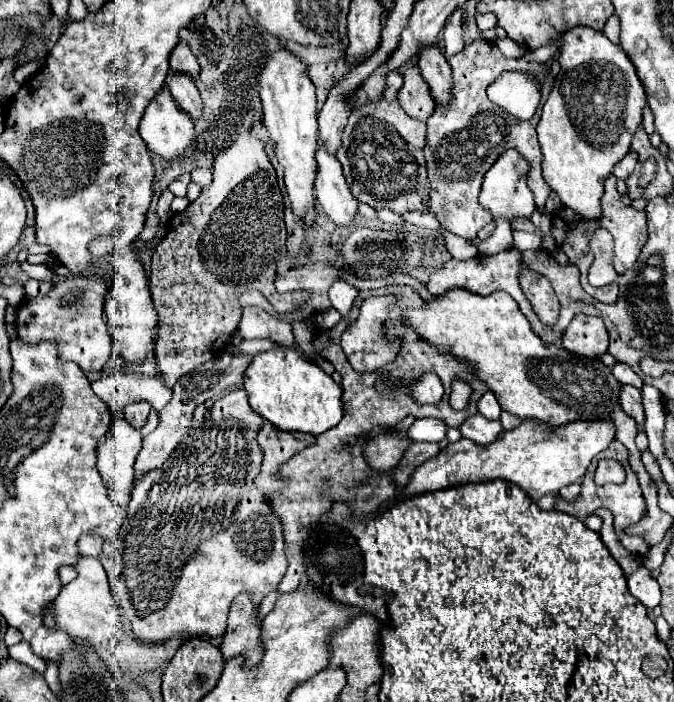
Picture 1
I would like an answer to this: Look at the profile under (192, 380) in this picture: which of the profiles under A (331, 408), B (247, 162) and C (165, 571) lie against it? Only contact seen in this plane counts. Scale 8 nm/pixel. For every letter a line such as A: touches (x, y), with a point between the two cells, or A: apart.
A: touches (244, 371)
B: touches (197, 366)
C: touches (168, 457)

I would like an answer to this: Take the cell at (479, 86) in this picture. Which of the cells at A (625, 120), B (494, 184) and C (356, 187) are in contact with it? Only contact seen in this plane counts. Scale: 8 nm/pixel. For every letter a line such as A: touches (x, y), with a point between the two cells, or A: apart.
A: touches (537, 137)
B: touches (526, 180)
C: touches (426, 167)

